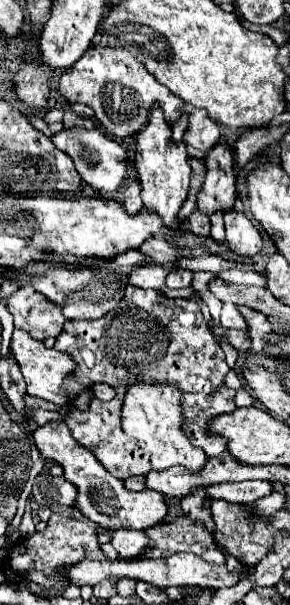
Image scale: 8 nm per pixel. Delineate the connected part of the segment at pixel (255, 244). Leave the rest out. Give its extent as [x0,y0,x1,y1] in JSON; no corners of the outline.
[225,213,263,259]

